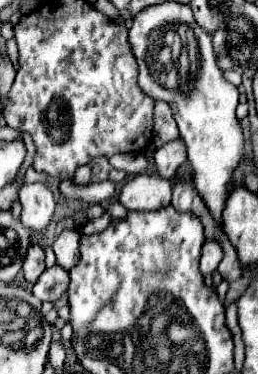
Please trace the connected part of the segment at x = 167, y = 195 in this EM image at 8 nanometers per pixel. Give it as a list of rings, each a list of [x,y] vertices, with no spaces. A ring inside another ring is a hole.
[[[141,173],[123,185],[119,203],[127,211],[157,211],[171,203],[171,189],[171,181],[159,175]]]

